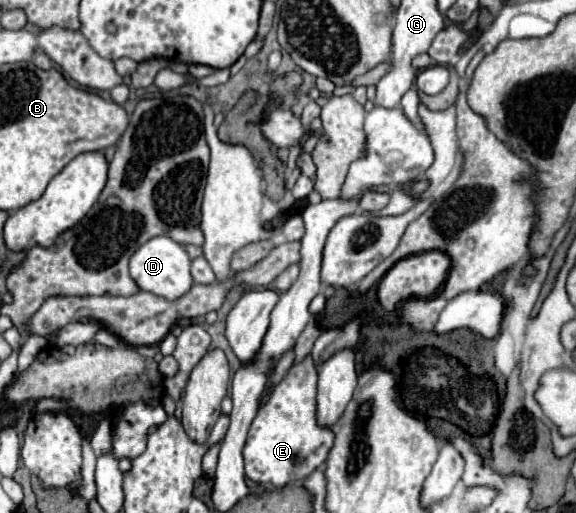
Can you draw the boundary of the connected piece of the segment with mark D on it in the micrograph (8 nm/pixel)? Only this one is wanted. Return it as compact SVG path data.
M160 235L144 243L130 259L130 275L138 283L142 291L150 291L158 297L166 297L166 301L176 301L184 293L190 291L194 285L194 279L190 277L190 257L184 249L184 245L176 243L174 239Z

